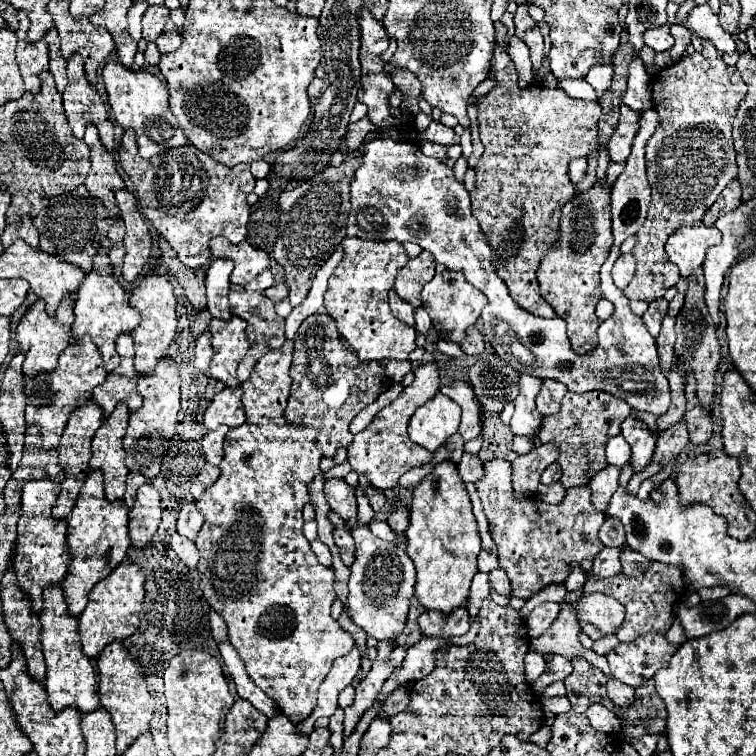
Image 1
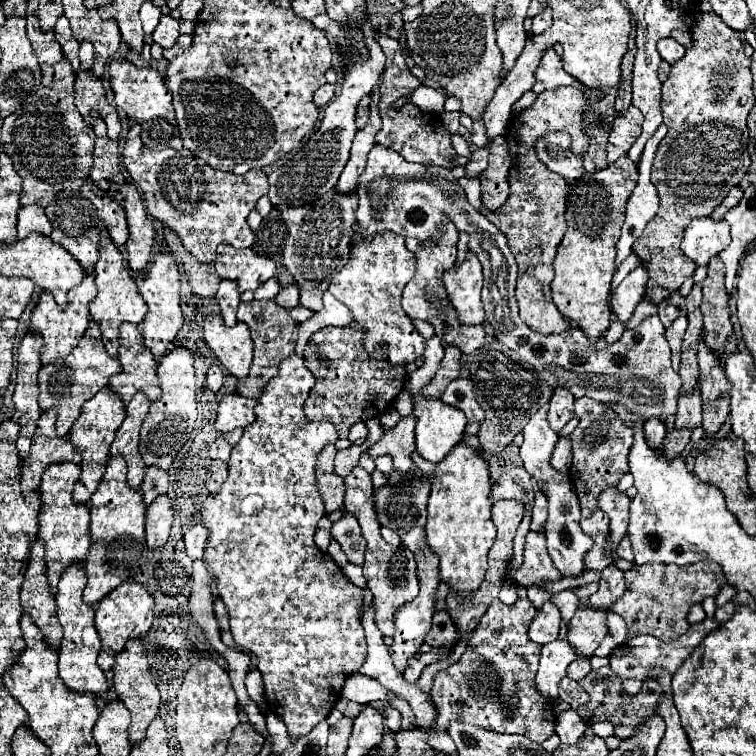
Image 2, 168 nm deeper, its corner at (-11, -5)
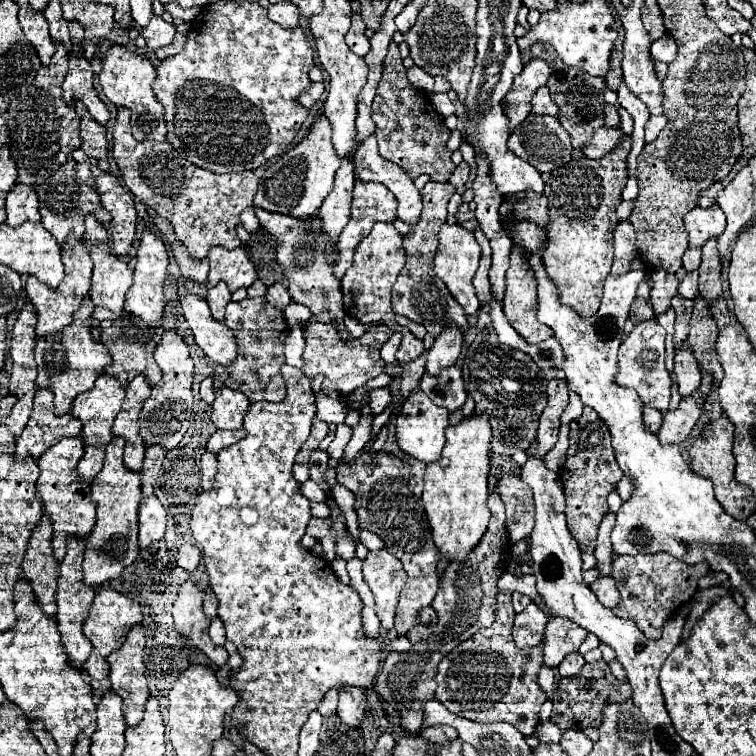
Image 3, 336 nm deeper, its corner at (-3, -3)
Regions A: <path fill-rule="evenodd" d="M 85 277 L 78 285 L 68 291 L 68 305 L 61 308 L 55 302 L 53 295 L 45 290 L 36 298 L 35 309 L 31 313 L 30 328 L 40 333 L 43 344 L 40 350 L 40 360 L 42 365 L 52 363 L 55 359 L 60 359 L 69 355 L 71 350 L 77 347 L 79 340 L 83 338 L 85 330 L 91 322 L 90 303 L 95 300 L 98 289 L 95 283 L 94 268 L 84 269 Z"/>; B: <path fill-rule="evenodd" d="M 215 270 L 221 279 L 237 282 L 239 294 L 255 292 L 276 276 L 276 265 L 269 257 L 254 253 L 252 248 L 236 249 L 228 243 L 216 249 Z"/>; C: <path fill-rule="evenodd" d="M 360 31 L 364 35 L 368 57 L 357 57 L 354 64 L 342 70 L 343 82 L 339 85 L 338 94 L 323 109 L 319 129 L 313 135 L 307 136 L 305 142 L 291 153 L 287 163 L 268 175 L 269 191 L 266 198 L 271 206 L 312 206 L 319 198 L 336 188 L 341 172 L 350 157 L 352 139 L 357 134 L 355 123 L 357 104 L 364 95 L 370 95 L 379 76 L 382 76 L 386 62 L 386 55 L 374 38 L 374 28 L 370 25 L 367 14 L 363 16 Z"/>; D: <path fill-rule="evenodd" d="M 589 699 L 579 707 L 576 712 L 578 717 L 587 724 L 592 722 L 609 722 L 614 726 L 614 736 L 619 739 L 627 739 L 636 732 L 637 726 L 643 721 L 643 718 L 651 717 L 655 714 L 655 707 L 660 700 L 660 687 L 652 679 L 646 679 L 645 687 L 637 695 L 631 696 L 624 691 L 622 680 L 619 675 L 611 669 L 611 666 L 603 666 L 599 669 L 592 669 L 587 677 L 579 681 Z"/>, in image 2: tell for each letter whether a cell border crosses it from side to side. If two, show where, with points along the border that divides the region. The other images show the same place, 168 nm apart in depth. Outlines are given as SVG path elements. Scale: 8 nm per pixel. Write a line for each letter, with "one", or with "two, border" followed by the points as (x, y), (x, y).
A: one
B: one
C: one
D: one

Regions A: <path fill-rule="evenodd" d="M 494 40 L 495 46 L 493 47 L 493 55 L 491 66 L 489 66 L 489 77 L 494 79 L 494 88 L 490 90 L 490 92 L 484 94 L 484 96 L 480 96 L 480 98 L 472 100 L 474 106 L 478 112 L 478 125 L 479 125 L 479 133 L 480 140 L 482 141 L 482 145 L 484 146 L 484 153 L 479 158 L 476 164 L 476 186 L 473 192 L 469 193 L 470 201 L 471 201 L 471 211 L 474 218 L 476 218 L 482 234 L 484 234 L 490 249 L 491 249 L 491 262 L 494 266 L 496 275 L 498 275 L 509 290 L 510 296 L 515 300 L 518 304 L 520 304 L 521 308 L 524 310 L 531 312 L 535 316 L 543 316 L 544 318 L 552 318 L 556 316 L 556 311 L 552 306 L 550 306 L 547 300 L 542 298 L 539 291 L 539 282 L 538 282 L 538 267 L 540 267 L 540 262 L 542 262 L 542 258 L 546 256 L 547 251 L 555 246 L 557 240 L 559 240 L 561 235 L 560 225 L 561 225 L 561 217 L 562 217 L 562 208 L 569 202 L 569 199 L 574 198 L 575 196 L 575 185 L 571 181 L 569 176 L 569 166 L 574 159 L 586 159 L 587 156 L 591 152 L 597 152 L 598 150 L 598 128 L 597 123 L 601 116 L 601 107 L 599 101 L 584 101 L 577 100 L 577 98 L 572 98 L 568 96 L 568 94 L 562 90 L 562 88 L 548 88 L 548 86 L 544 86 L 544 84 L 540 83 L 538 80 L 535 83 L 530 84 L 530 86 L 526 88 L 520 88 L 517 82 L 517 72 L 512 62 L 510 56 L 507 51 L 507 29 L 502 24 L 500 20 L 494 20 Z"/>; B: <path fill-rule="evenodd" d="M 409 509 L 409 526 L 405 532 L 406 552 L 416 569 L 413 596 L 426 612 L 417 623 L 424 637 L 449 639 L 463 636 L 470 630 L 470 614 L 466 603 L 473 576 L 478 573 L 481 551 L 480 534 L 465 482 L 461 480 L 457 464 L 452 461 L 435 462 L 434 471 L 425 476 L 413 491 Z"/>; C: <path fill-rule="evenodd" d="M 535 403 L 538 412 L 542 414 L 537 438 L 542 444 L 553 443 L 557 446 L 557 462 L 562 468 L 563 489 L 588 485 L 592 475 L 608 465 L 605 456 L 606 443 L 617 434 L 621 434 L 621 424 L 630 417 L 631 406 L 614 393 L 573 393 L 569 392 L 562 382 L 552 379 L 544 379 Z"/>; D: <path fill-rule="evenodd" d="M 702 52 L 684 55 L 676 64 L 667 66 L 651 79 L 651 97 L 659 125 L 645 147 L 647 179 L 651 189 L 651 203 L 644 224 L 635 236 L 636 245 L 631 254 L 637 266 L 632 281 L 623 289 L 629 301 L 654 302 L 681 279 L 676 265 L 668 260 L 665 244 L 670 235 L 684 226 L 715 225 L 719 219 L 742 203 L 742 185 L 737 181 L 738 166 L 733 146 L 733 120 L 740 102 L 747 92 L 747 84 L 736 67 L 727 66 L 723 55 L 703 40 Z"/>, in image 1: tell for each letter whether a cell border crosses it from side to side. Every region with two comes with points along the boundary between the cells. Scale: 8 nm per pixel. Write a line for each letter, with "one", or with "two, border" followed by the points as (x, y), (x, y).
A: one
B: two, border (465, 605), (456, 606), (446, 616), (435, 609), (426, 611)
C: two, border (568, 391), (560, 402), (559, 410), (554, 414), (542, 417)
D: two, border (736, 179), (732, 179), (723, 188), (701, 217), (702, 222)

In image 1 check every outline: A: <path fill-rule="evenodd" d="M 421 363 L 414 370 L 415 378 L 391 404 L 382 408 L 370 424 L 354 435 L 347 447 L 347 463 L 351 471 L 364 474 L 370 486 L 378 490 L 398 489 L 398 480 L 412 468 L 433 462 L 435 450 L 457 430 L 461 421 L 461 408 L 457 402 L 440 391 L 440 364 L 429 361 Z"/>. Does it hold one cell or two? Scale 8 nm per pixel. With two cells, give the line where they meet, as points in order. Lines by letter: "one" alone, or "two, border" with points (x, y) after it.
A: two, border (438, 391), (409, 418), (406, 425), (409, 437), (432, 453)

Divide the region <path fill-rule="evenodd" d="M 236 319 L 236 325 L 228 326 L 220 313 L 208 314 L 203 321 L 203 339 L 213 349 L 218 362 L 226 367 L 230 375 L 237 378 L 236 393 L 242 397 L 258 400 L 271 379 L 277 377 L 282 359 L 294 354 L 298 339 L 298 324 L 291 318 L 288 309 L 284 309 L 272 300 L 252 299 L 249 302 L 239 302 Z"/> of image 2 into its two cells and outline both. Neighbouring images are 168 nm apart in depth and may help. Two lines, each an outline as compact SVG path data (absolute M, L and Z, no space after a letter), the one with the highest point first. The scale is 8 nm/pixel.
M252 299L249 302L239 302L236 319L237 322L247 325L254 350L249 375L243 380L237 380L235 391L242 397L258 400L271 379L277 377L282 359L294 354L298 339L298 324L291 318L288 309L272 300Z
M211 313L203 321L203 339L213 349L215 358L237 380L247 378L254 345L243 322L228 326L220 313Z

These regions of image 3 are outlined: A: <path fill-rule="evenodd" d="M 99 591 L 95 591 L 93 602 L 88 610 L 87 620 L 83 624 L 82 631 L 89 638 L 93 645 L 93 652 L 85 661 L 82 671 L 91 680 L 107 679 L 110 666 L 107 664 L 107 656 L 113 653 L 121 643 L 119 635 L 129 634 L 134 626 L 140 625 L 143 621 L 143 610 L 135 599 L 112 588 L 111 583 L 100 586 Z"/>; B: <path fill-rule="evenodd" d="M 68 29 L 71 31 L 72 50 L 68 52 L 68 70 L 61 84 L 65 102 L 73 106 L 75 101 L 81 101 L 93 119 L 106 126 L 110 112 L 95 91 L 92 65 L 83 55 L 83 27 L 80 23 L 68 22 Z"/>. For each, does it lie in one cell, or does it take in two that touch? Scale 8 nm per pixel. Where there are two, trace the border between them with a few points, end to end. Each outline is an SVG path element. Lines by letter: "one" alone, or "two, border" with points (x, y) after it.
A: one
B: one

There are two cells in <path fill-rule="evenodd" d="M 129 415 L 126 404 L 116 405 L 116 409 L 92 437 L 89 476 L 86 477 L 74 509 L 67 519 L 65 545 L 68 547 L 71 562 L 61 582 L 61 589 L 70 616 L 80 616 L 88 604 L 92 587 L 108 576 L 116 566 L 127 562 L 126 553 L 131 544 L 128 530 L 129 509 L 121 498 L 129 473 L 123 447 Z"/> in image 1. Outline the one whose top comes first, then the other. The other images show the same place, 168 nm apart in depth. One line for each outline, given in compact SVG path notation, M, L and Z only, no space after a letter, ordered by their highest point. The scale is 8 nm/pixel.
M126 404L116 405L116 409L106 418L106 421L103 421L91 441L89 473L95 470L100 470L103 473L105 498L108 502L121 501L125 492L125 480L129 470L125 463L123 436L127 432L129 415L129 408Z
M100 470L89 473L67 519L65 545L71 562L61 582L61 589L70 616L80 616L88 604L92 587L108 576L116 566L127 562L126 553L131 544L128 522L129 509L124 502L106 500L103 473Z

